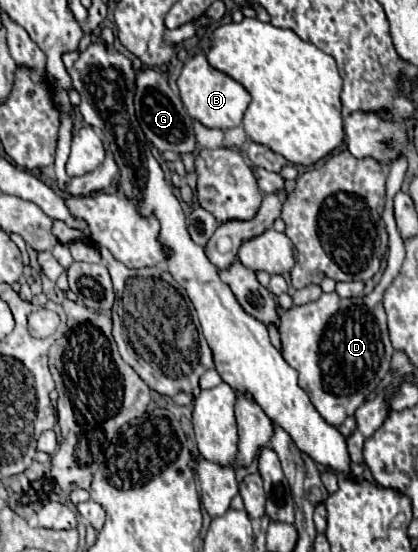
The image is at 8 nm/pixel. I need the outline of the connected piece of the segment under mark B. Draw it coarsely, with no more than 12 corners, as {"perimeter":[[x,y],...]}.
{"perimeter":[[205,54],[177,78],[189,116],[207,128],[239,126],[249,92]]}

